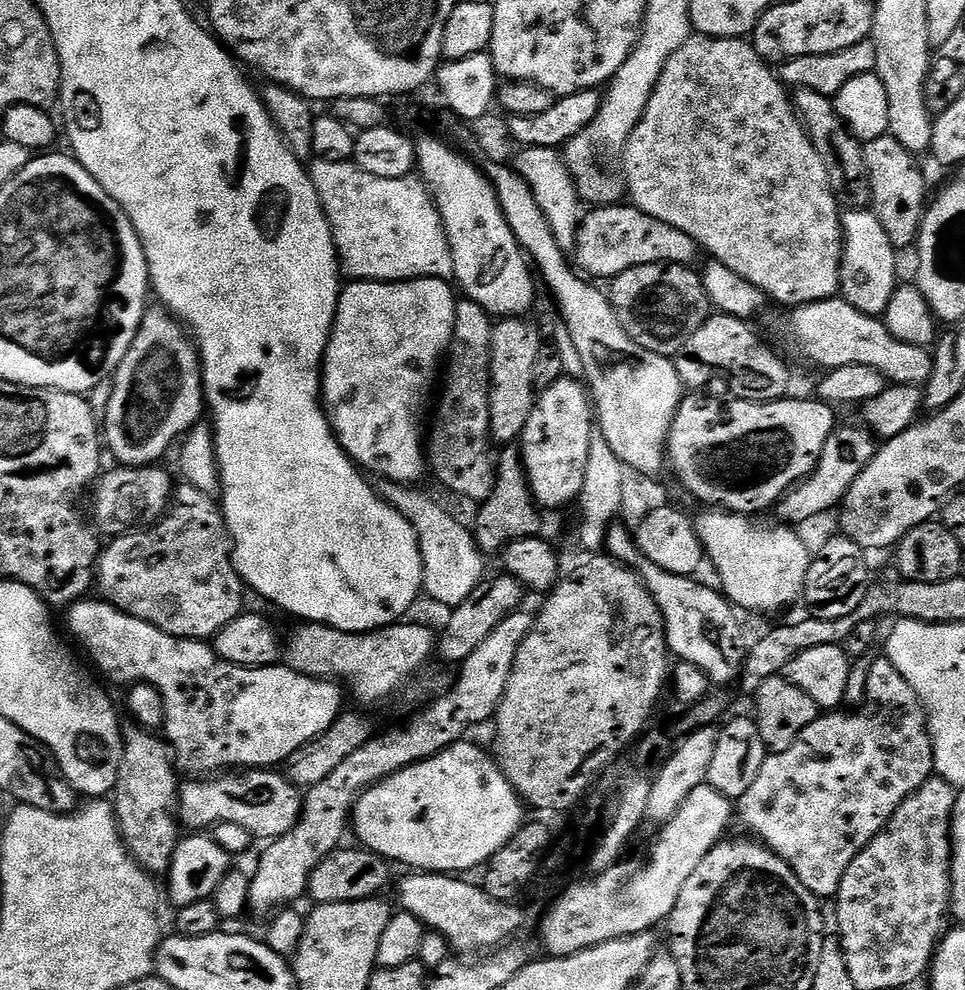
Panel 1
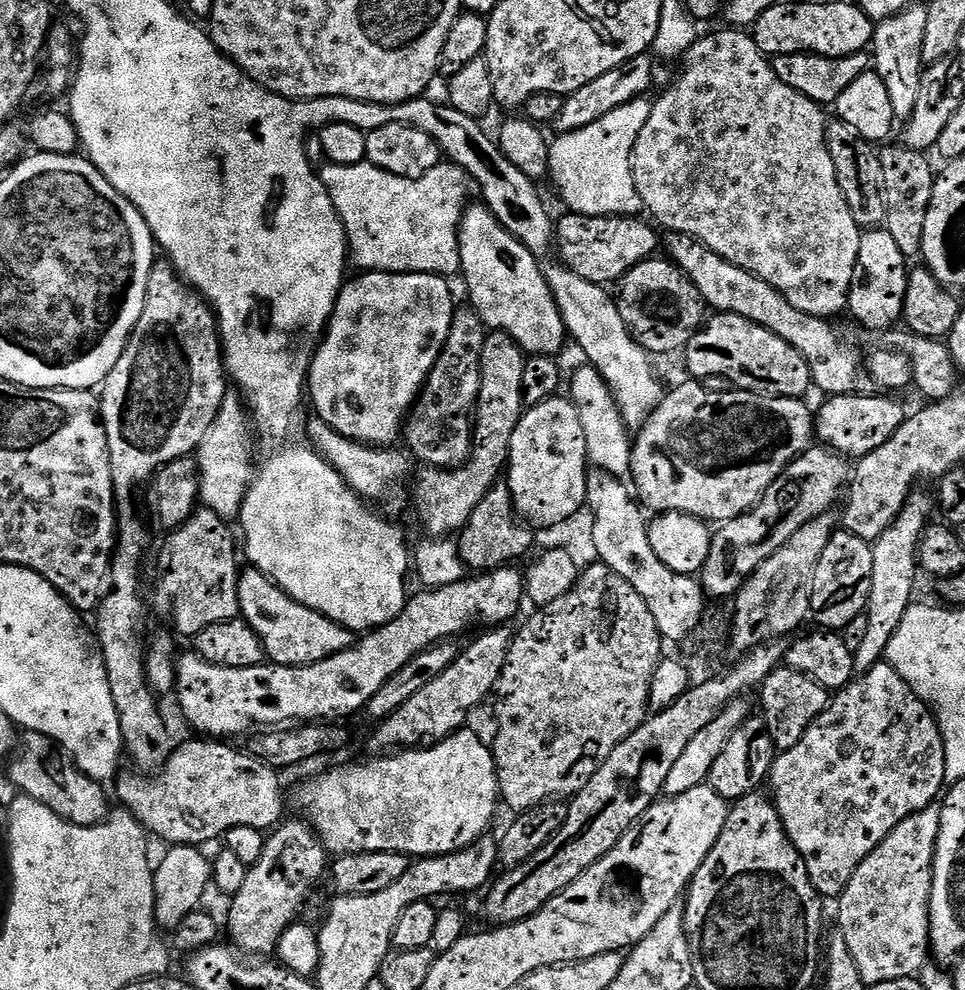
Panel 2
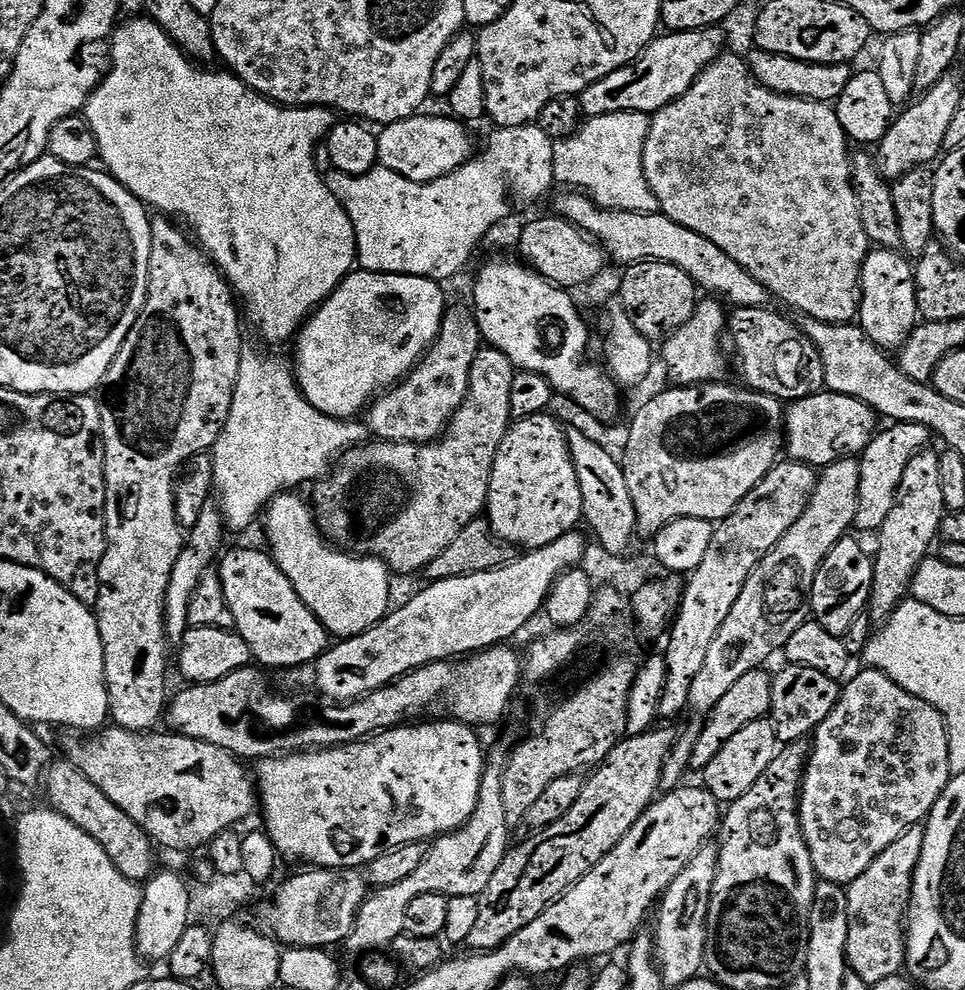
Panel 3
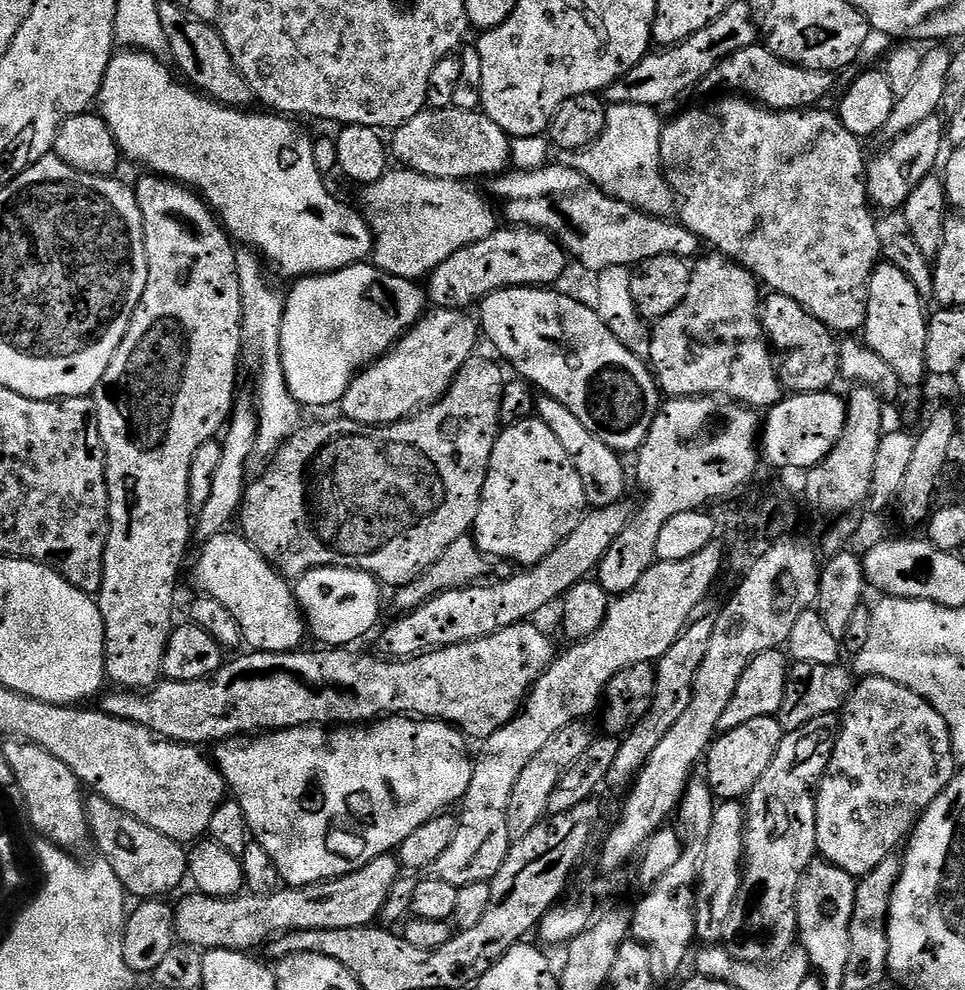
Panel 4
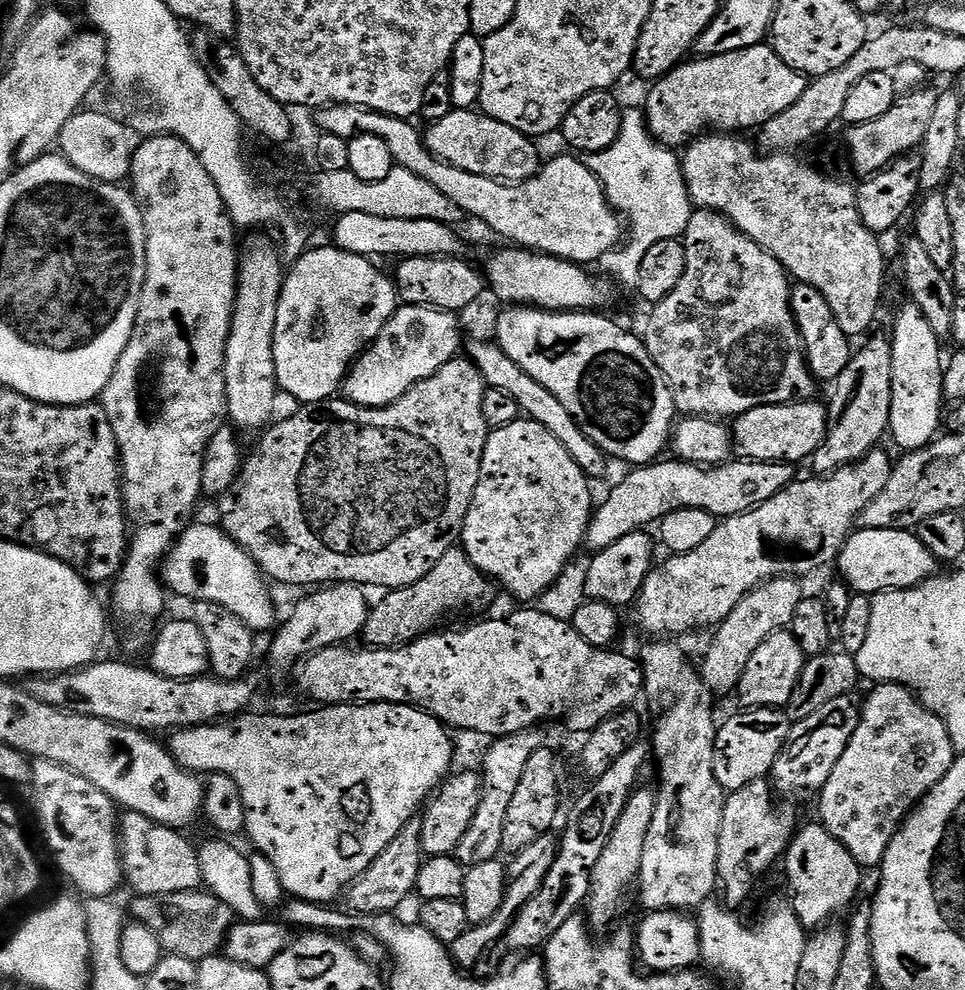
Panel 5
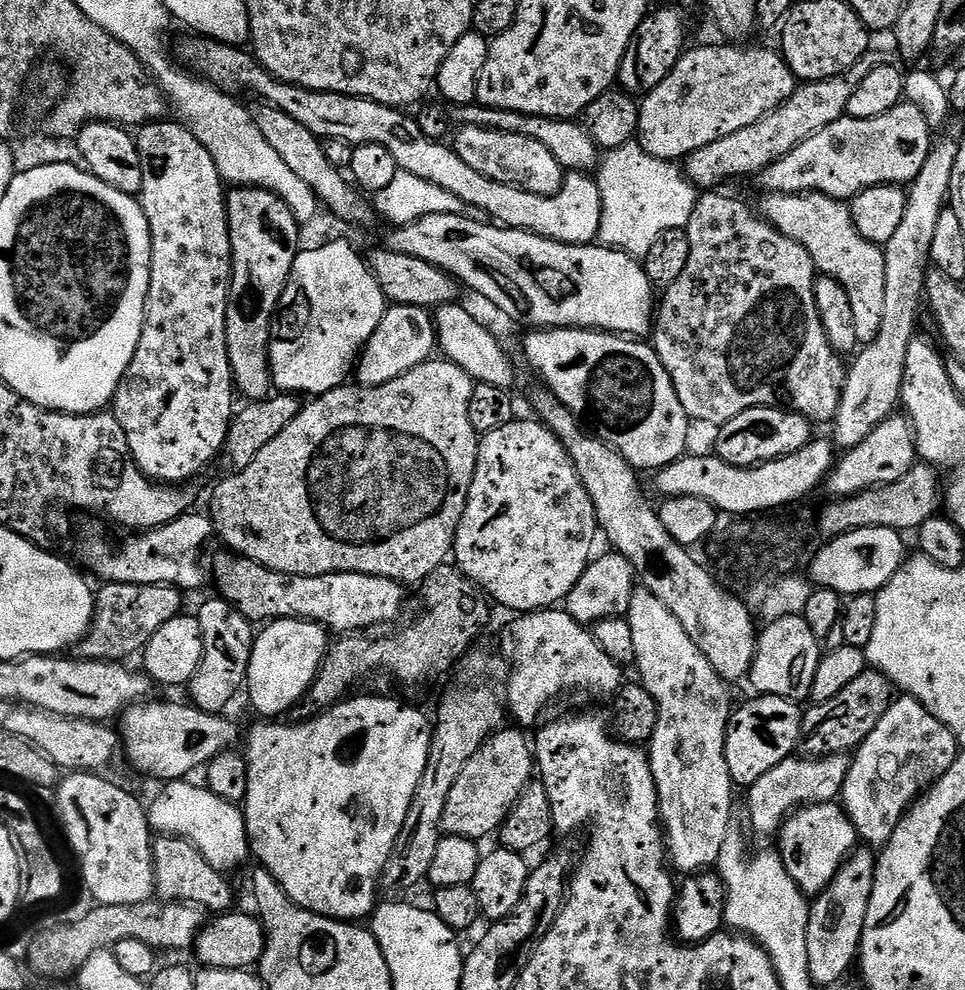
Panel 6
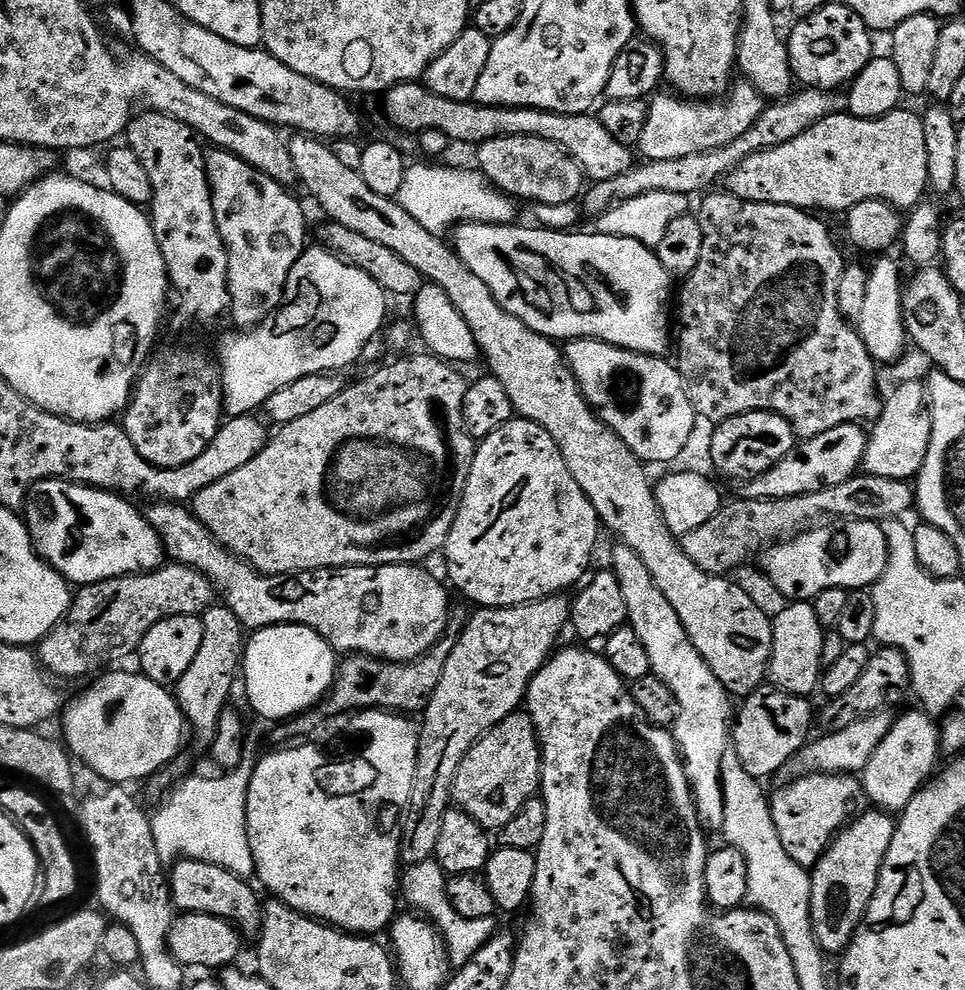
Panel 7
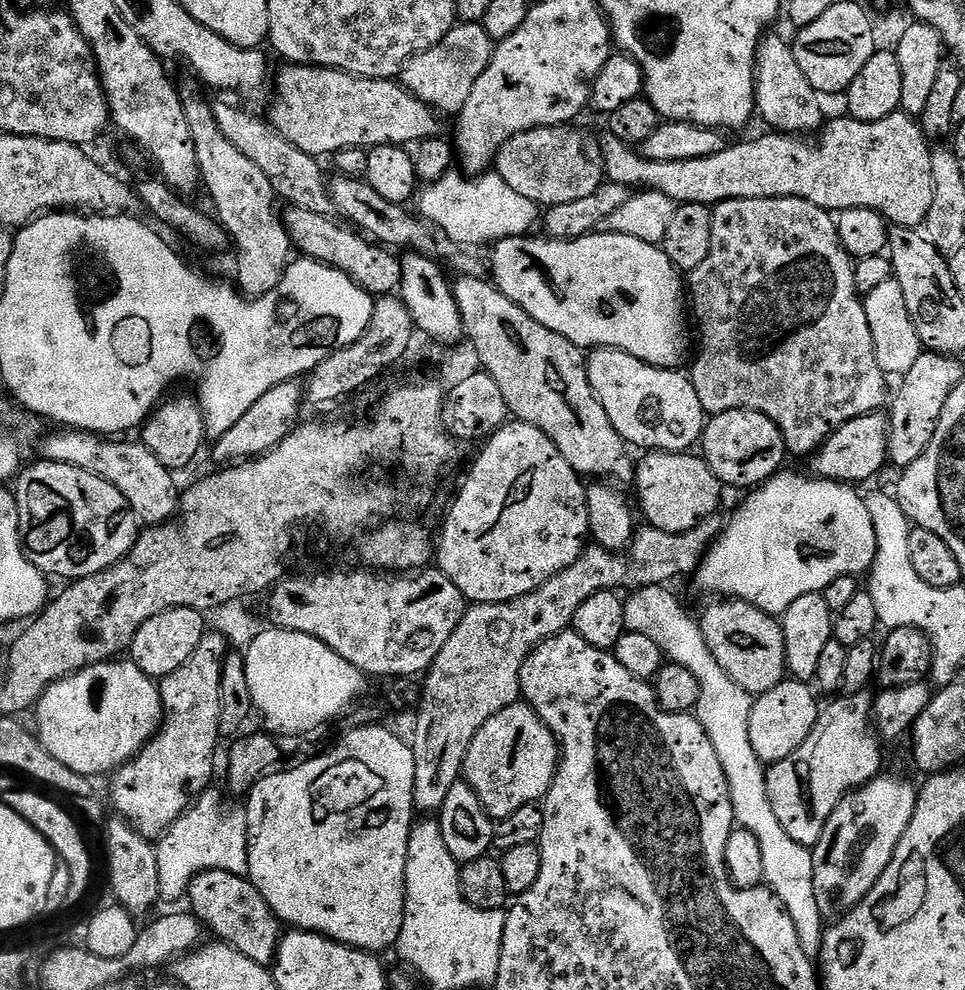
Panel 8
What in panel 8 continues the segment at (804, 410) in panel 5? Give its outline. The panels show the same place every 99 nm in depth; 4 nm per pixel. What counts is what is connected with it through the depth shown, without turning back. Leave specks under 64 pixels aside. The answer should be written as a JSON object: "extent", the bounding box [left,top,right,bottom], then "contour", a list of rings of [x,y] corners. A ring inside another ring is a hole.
{"extent":[702,408,786,490],"contour":[[[735,408],[729,412],[717,412],[705,423],[702,437],[702,459],[708,463],[721,485],[752,490],[781,471],[780,464],[786,457],[784,435],[778,426],[761,412]]]}

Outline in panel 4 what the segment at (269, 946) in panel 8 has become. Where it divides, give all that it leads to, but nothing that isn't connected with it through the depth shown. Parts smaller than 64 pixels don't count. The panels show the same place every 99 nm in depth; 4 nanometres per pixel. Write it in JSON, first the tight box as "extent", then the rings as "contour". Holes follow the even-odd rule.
{"extent":[86,795,188,898],"contour":[[[89,795],[86,803],[88,806],[88,825],[91,839],[94,844],[96,840],[97,846],[100,847],[99,855],[106,862],[110,862],[114,874],[118,874],[125,893],[129,897],[164,898],[167,897],[167,892],[174,891],[183,880],[185,882],[188,876],[188,853],[181,841],[174,838],[166,838],[166,834],[158,834],[158,830],[154,830],[154,826],[146,826],[146,822],[138,822],[138,818],[126,814],[126,810],[114,806],[109,800],[101,796]]]}

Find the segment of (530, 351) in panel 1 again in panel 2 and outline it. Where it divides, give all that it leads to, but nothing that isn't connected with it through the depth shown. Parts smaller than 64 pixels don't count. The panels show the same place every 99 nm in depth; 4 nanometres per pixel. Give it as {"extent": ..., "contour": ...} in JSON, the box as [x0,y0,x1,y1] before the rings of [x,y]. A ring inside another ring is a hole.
{"extent":[410,331,526,538],"contour":[[[489,331],[484,338],[480,355],[480,393],[474,417],[472,454],[468,463],[460,468],[419,469],[416,485],[410,488],[420,524],[432,538],[444,538],[467,528],[470,514],[474,514],[478,502],[486,498],[489,490],[501,479],[510,454],[510,438],[514,438],[514,426],[518,426],[526,409],[522,402],[522,370],[526,353],[505,332]]]}

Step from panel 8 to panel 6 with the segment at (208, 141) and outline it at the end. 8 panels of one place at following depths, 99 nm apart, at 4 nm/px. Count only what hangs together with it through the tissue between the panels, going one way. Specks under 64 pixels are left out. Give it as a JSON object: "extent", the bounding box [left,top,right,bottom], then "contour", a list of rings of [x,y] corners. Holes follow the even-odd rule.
{"extent":[226,186,301,401],"contour":[[[236,186],[227,193],[228,229],[232,247],[232,281],[226,306],[226,346],[232,367],[232,382],[245,401],[266,400],[273,391],[272,365],[268,363],[268,345],[272,343],[272,321],[280,306],[280,299],[288,285],[300,244],[301,225],[297,224],[290,206],[265,188]]]}

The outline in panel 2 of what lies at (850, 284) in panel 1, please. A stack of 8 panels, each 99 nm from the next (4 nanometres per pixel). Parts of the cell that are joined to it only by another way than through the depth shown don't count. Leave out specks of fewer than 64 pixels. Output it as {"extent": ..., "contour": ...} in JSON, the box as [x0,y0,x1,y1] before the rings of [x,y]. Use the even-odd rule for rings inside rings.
{"extent":[847,227,909,334],"contour":[[[883,227],[865,231],[858,246],[858,262],[854,266],[847,311],[852,312],[854,319],[860,320],[862,327],[869,328],[872,332],[884,334],[895,329],[904,314],[909,271],[909,257],[898,250],[894,238],[890,238]]]}

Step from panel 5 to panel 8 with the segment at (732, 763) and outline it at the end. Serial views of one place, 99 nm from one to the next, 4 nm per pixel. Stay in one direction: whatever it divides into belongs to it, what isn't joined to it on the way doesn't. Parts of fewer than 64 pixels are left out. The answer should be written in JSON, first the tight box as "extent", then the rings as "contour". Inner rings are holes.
{"extent":[750,678,822,766],"contour":[[[785,678],[781,684],[774,686],[774,690],[753,699],[750,710],[750,746],[754,746],[754,754],[765,766],[782,762],[782,758],[790,758],[790,754],[794,754],[794,750],[798,750],[798,746],[810,738],[822,711],[821,705],[816,705],[815,695],[817,693],[805,681]]]}

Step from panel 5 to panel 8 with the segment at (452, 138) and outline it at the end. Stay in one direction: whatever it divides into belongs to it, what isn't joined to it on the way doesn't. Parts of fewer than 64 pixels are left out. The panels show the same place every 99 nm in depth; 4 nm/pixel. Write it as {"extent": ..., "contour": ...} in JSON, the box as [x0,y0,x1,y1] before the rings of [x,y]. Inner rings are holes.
{"extent":[494,126,605,206],"contour":[[[561,126],[559,128],[532,128],[529,132],[518,134],[514,138],[510,138],[502,146],[502,150],[496,156],[494,165],[495,172],[506,181],[518,194],[523,194],[525,198],[530,198],[530,202],[534,202],[537,206],[551,206],[553,204],[561,204],[562,202],[575,202],[578,198],[587,198],[589,194],[594,194],[594,190],[598,190],[600,184],[605,183],[604,175],[604,149],[599,139],[595,140],[588,132],[583,132],[577,126]]]}

